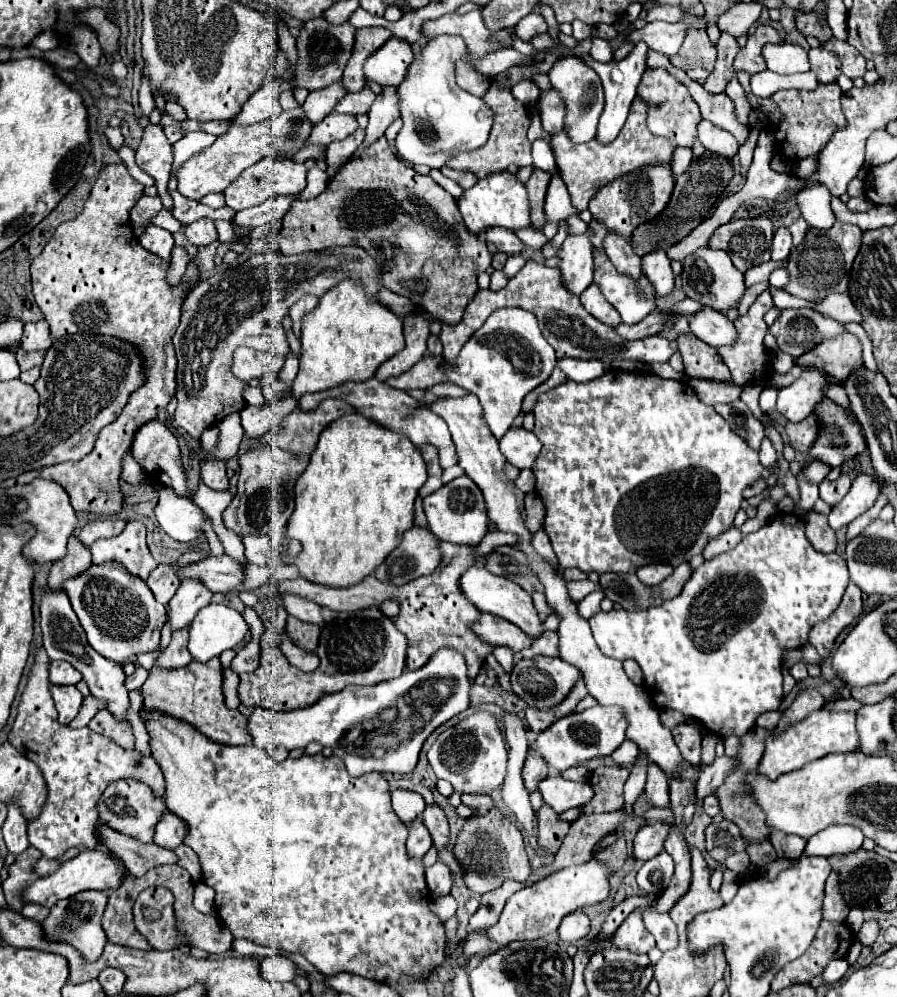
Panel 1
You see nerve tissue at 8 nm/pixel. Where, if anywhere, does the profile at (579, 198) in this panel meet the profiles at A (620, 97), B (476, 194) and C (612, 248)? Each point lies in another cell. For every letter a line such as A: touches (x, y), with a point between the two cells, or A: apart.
A: touches (621, 128)
B: apart
C: apart

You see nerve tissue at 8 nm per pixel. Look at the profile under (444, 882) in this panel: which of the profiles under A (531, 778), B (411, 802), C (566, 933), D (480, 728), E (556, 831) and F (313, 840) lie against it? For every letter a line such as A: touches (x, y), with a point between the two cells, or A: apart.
A: apart
B: apart
C: apart
D: apart
E: apart
F: touches (426, 883)

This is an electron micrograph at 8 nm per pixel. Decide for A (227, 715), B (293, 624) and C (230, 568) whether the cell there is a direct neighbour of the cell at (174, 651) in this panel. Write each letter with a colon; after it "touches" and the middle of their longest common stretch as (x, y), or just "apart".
A: touches (172, 668)
B: apart
C: apart

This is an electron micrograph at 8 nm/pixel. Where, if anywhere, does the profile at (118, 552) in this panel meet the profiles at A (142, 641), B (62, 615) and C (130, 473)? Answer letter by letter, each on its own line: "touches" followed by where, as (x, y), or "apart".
A: touches (123, 565)
B: apart
C: apart

